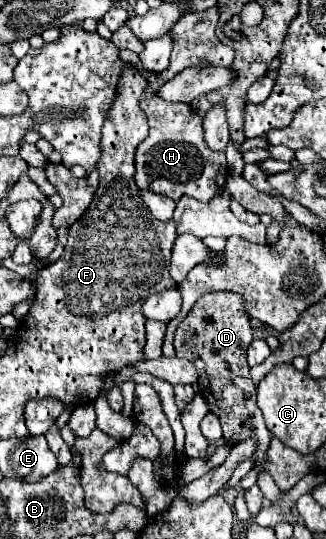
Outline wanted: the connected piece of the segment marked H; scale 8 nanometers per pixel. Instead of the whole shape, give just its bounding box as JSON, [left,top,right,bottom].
[135,94,227,202]

